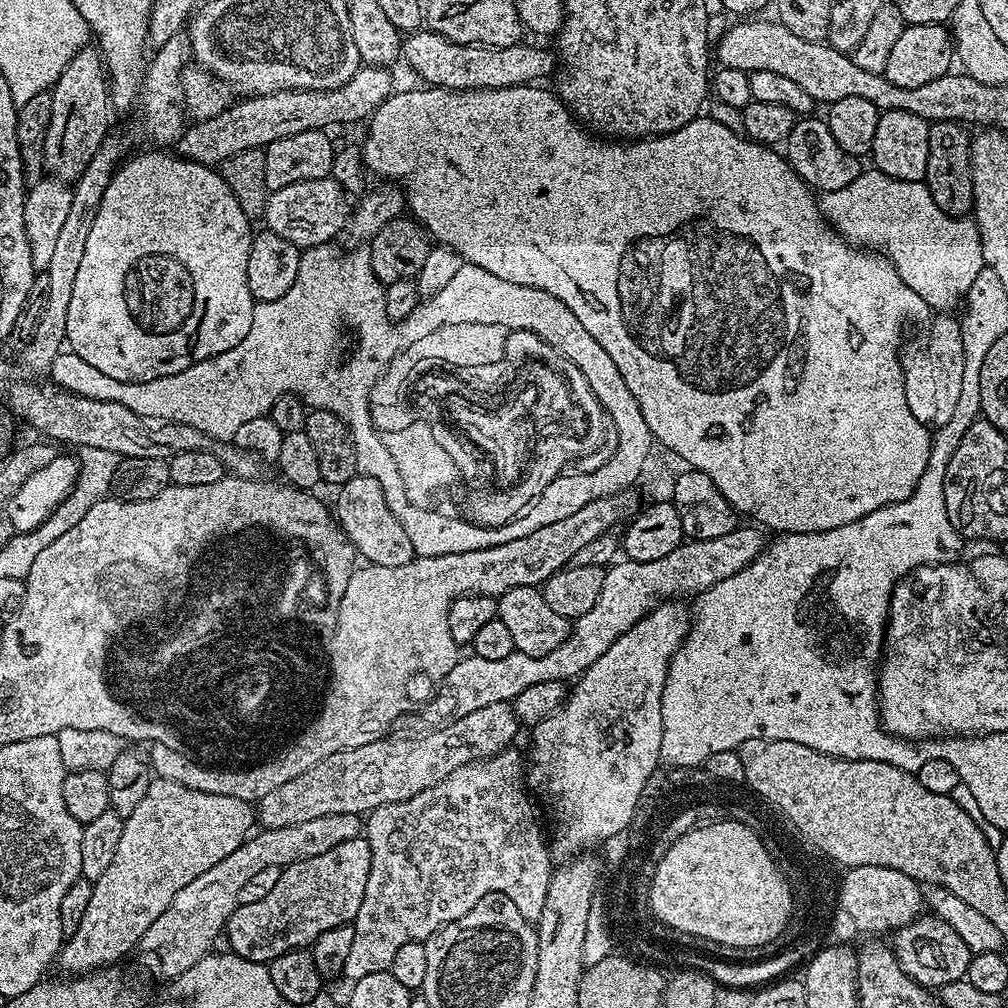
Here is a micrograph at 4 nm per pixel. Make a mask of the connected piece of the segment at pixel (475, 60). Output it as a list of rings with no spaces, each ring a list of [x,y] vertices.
[[[421,30],[409,32],[402,40],[402,60],[408,63],[425,85],[447,88],[450,92],[467,92],[473,88],[509,88],[519,84],[536,84],[553,75],[558,60],[551,51],[521,42],[505,48],[487,48],[481,44],[459,44],[442,38],[442,34]]]

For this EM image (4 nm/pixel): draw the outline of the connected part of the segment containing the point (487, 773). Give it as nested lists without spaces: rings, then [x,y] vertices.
[[[505,747],[503,752],[499,752],[497,756],[489,756],[487,760],[474,760],[472,763],[462,766],[458,770],[454,770],[454,774],[450,774],[446,778],[442,778],[442,782],[438,782],[434,786],[430,786],[430,790],[422,790],[422,794],[414,794],[414,798],[406,798],[406,802],[398,802],[397,804],[387,804],[386,806],[378,806],[373,812],[367,813],[366,816],[366,839],[370,846],[370,878],[366,878],[366,894],[362,894],[362,906],[358,906],[358,914],[356,919],[352,921],[354,926],[354,938],[350,942],[350,954],[346,957],[346,966],[344,967],[342,976],[343,979],[348,979],[348,982],[355,982],[366,978],[366,974],[378,974],[379,972],[389,971],[394,962],[394,953],[401,948],[406,946],[406,942],[414,942],[415,940],[424,942],[427,941],[428,937],[432,936],[439,928],[445,928],[450,922],[454,922],[462,914],[466,914],[478,903],[482,898],[486,898],[486,894],[491,892],[501,892],[506,898],[510,898],[510,902],[514,902],[514,906],[518,906],[518,911],[522,913],[527,920],[536,922],[539,921],[542,910],[546,906],[546,890],[550,886],[552,881],[552,873],[554,871],[554,857],[550,851],[549,841],[546,839],[546,832],[540,829],[540,820],[536,817],[536,812],[532,809],[534,805],[533,797],[530,795],[529,789],[525,787],[526,784],[526,764],[520,756],[515,752],[515,747]]]

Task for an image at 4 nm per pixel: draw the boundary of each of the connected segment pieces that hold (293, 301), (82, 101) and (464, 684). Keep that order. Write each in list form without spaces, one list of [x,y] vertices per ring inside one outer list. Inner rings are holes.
[[[320,244],[316,248],[303,249],[300,253],[300,261],[298,262],[298,278],[294,278],[294,286],[290,286],[290,290],[286,290],[286,294],[282,294],[282,298],[274,298],[274,302],[253,303],[252,321],[250,322],[250,331],[246,333],[246,338],[242,338],[242,342],[238,342],[238,346],[234,346],[222,354],[211,356],[202,362],[190,365],[190,369],[192,369],[192,416],[212,416],[212,424],[220,424],[220,416],[232,416],[232,428],[238,428],[242,422],[250,422],[250,418],[258,418],[265,415],[269,411],[270,402],[277,400],[279,396],[289,394],[299,396],[309,409],[318,409],[322,405],[326,411],[336,414],[345,423],[345,426],[348,427],[349,434],[353,440],[357,473],[362,476],[370,476],[375,480],[381,494],[384,496],[384,501],[390,510],[390,514],[394,514],[398,526],[402,526],[402,530],[406,530],[406,538],[410,538],[410,546],[414,546],[417,556],[438,558],[442,554],[466,554],[466,550],[486,550],[490,546],[502,546],[502,542],[510,542],[514,535],[513,528],[488,529],[487,526],[478,526],[465,520],[459,520],[457,516],[446,516],[442,515],[441,512],[434,512],[429,508],[419,508],[418,505],[412,502],[409,495],[406,494],[406,486],[402,483],[402,476],[398,474],[398,468],[394,466],[394,458],[390,458],[390,450],[386,450],[386,446],[376,443],[376,438],[371,431],[371,424],[368,424],[367,421],[367,409],[364,409],[364,402],[367,396],[367,386],[371,383],[371,378],[377,372],[380,372],[381,365],[384,365],[385,361],[388,361],[388,356],[392,356],[394,343],[389,342],[389,333],[382,330],[385,325],[384,312],[386,311],[386,298],[384,297],[385,285],[381,284],[380,279],[376,277],[370,266],[370,254],[367,247],[356,246],[353,248],[356,248],[353,252],[344,253],[335,252],[335,247],[332,244]],[[350,324],[363,326],[361,330],[362,334],[360,335],[360,348],[356,348],[355,355],[349,355],[345,351],[345,337],[342,335],[345,327]]]
[[[85,46],[66,62],[66,70],[52,85],[50,130],[46,130],[44,170],[53,180],[74,182],[90,166],[90,158],[98,154],[102,142],[108,137],[108,77],[99,47]]]
[[[738,526],[730,530],[730,534],[722,534],[722,538],[713,540],[688,540],[679,544],[666,558],[657,558],[655,562],[634,562],[620,558],[605,571],[602,591],[594,606],[586,614],[582,614],[572,624],[572,633],[562,642],[562,646],[554,646],[550,654],[531,656],[521,652],[512,652],[507,658],[490,662],[486,658],[478,658],[474,654],[457,659],[454,670],[444,676],[444,692],[435,689],[433,700],[421,707],[420,728],[424,724],[444,724],[450,726],[448,720],[458,722],[456,716],[466,718],[466,714],[474,714],[474,710],[482,710],[482,706],[490,706],[493,702],[510,702],[522,690],[534,686],[537,682],[575,681],[583,676],[586,669],[594,666],[614,642],[634,622],[648,615],[659,604],[671,601],[681,592],[684,596],[695,597],[707,592],[710,586],[722,582],[722,578],[730,578],[738,574],[746,566],[754,562],[766,547],[766,539],[759,527]]]

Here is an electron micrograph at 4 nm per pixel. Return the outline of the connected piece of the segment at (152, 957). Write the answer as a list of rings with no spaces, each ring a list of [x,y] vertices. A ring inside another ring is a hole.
[[[325,814],[322,818],[314,818],[295,826],[266,828],[249,835],[248,839],[242,842],[242,846],[238,846],[238,850],[234,850],[234,854],[222,858],[222,862],[210,866],[210,870],[206,870],[206,874],[194,878],[194,882],[188,883],[184,889],[178,890],[178,894],[174,894],[170,906],[166,906],[166,911],[151,924],[150,930],[146,930],[146,934],[142,934],[138,945],[139,951],[144,951],[149,966],[156,968],[158,975],[165,976],[168,982],[175,981],[177,976],[182,975],[186,970],[190,970],[190,966],[194,966],[194,962],[198,962],[204,956],[209,955],[217,947],[216,939],[219,936],[221,939],[222,933],[227,929],[230,914],[240,903],[238,893],[242,891],[242,886],[246,886],[246,882],[250,882],[250,878],[254,878],[254,874],[266,870],[266,866],[274,866],[283,870],[294,862],[314,858],[317,854],[326,854],[326,850],[332,850],[334,846],[340,846],[342,842],[350,842],[355,836],[361,835],[361,832],[362,820],[360,816],[354,814]]]

